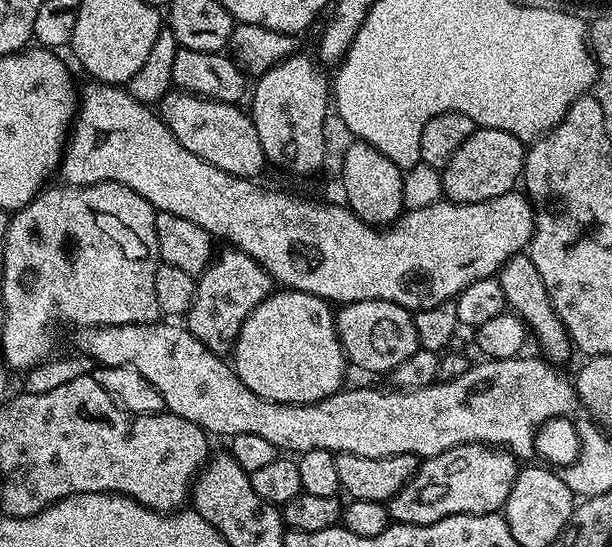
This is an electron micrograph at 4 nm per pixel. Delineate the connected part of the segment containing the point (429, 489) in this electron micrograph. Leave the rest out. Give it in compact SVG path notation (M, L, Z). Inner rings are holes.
M463 443L449 451L427 456L406 486L388 500L392 523L430 525L451 515L490 515L499 512L516 480L517 456L486 443Z

